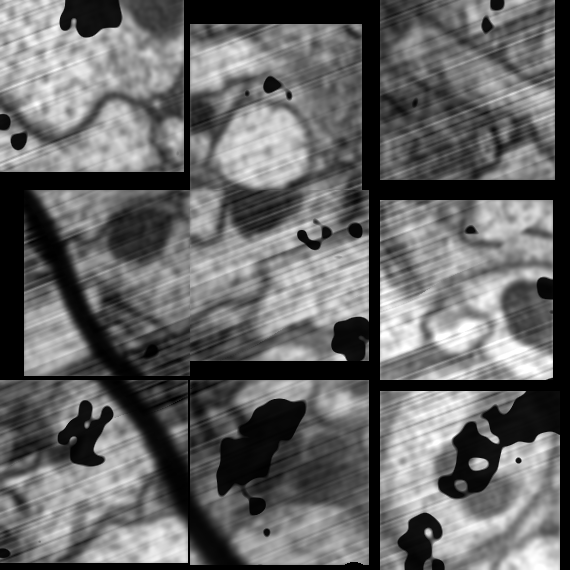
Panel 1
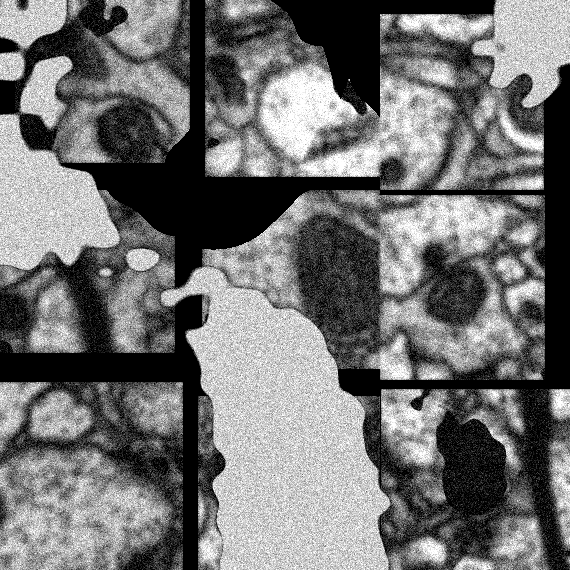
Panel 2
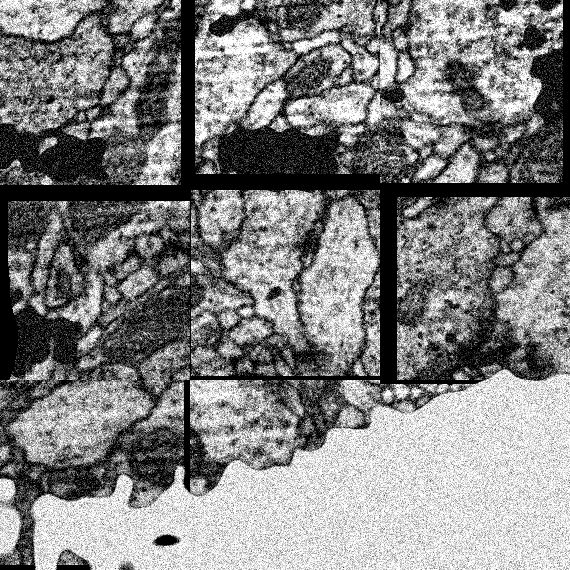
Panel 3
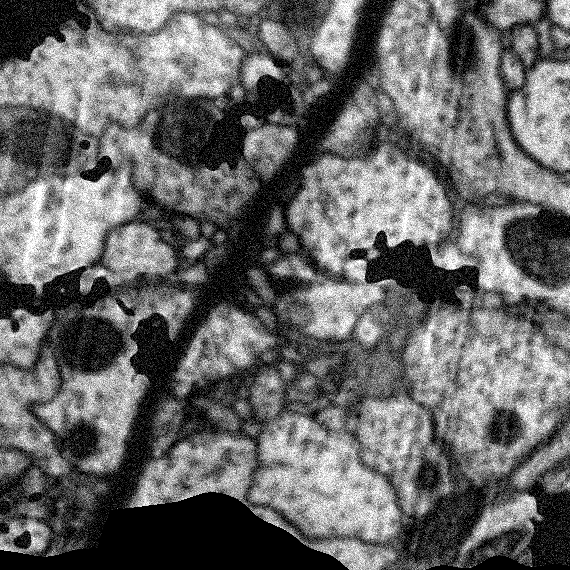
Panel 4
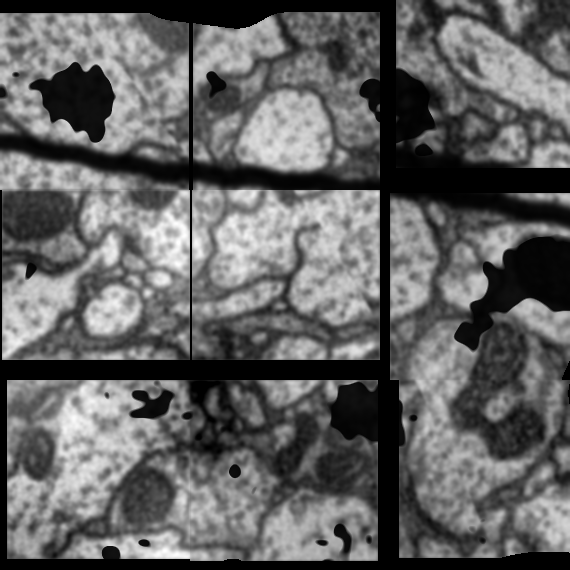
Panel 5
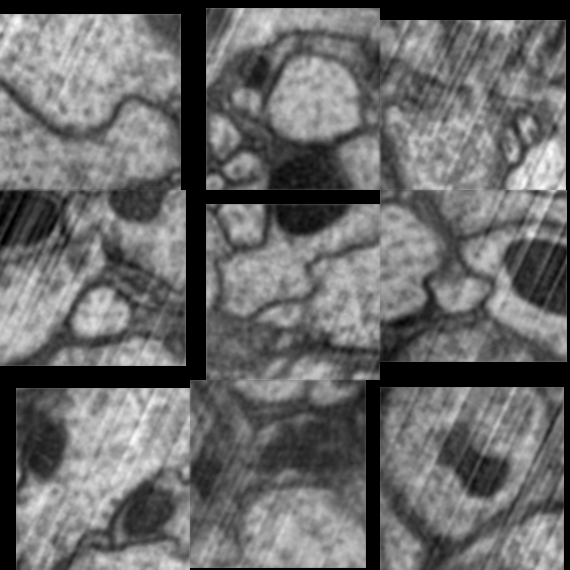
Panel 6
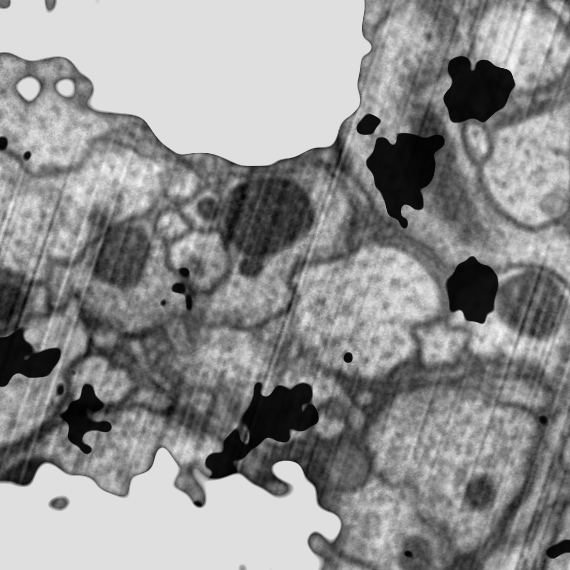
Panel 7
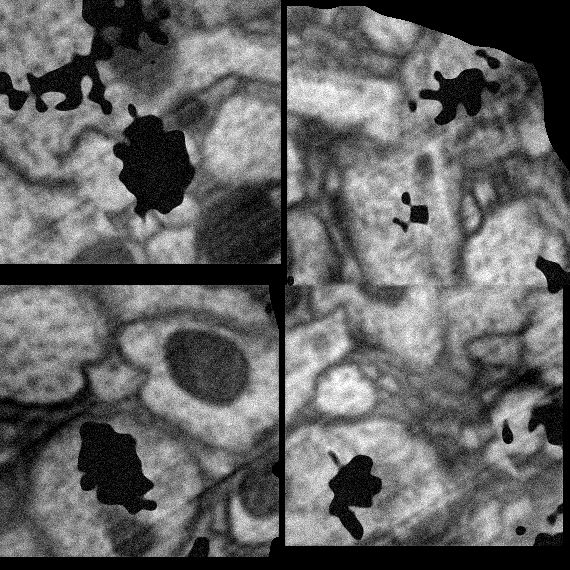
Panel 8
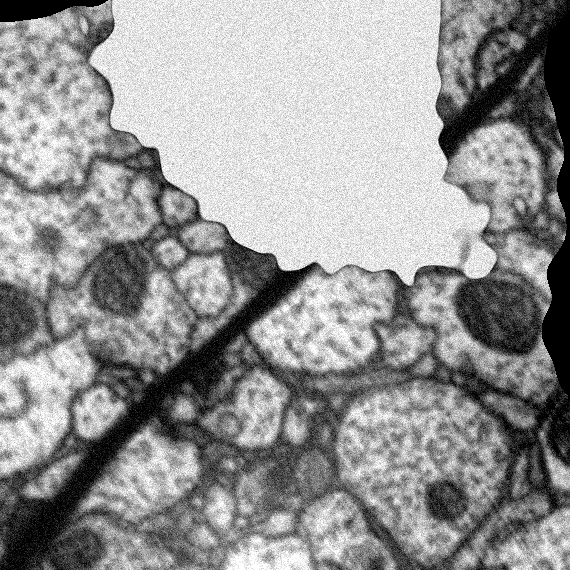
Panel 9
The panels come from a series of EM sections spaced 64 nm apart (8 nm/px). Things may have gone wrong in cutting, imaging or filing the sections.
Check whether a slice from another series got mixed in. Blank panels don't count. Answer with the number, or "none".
3

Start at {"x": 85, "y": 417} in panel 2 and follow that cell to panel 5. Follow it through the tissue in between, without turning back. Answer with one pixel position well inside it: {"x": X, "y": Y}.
{"x": 117, "y": 310}

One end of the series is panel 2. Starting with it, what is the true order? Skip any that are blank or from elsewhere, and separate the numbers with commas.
2, 7, 4, 9, 8, 6, 1, 5

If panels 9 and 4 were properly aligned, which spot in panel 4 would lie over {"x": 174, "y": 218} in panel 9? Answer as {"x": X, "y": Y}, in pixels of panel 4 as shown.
{"x": 250, "y": 84}

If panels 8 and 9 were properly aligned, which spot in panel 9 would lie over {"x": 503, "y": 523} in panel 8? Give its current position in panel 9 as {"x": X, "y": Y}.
{"x": 237, "y": 499}

